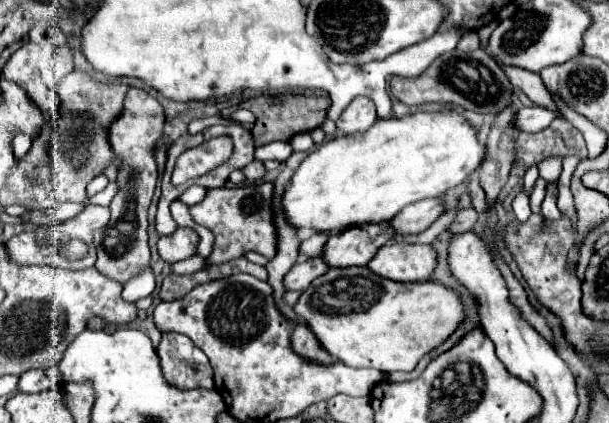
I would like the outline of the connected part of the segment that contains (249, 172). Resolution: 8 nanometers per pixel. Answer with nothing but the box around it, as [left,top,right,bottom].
[243,161,267,183]

